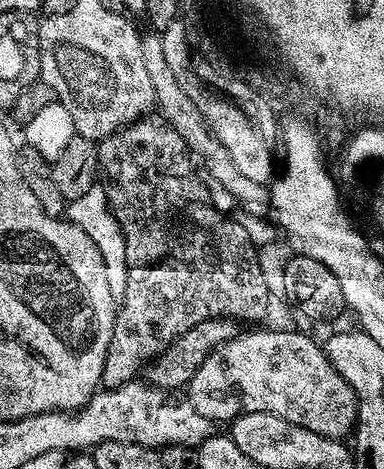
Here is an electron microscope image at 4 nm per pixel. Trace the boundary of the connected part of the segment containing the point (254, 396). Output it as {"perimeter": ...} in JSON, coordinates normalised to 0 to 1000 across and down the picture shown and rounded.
{"perimeter":[[[651,704],[625,708],[594,733],[563,742],[531,776],[490,810],[495,859],[521,878],[521,887],[560,904],[596,904],[620,889],[625,868],[638,878],[708,878],[729,896],[781,904],[802,921],[833,921],[833,930],[898,936],[924,915],[932,898],[932,846],[885,802],[885,793],[854,768],[846,744],[828,738],[797,712],[776,704]]]}

